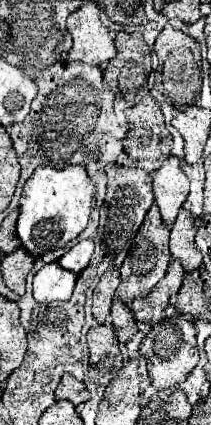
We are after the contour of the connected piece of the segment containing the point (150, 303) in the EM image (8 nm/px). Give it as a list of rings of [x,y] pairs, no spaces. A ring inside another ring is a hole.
[[[177,261],[169,263],[167,275],[145,297],[145,323],[155,325],[159,321],[165,321],[165,311],[167,311],[169,299],[181,287],[183,273],[185,271]]]

